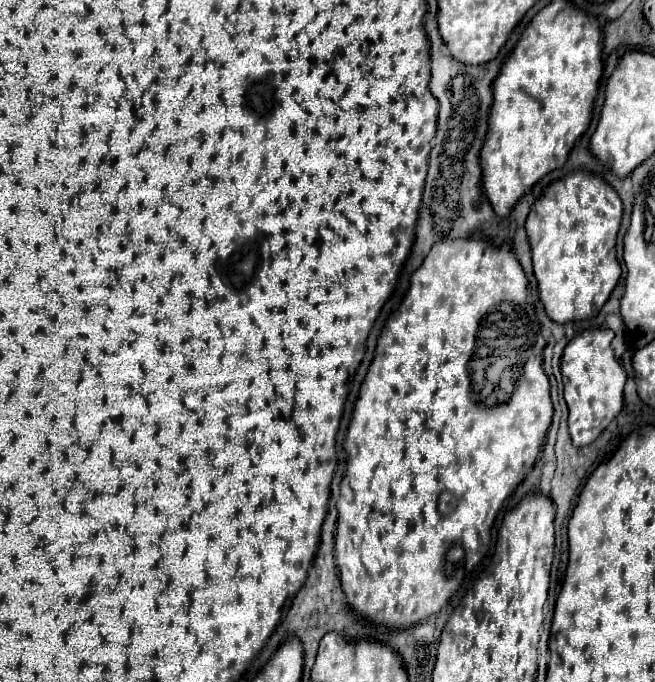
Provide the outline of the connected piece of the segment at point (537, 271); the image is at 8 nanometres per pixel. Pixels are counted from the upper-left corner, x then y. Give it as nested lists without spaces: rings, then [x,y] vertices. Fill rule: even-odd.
[[[572,171],[552,183],[534,203],[526,233],[532,249],[534,275],[546,315],[556,323],[594,319],[620,279],[616,235],[622,221],[618,193],[598,175]]]

